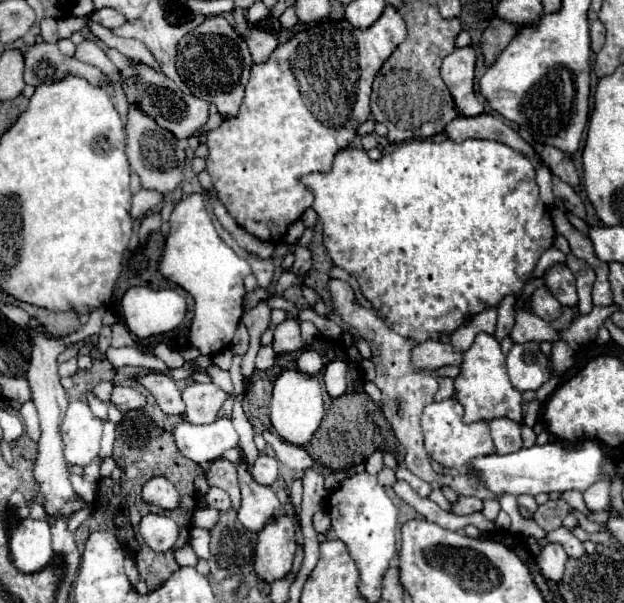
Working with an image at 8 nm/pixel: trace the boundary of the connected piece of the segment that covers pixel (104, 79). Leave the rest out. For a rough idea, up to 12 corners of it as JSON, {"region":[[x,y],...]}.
{"region":[[56,44],[26,52],[26,84],[80,76],[98,88],[112,80],[100,68],[64,56]]}

